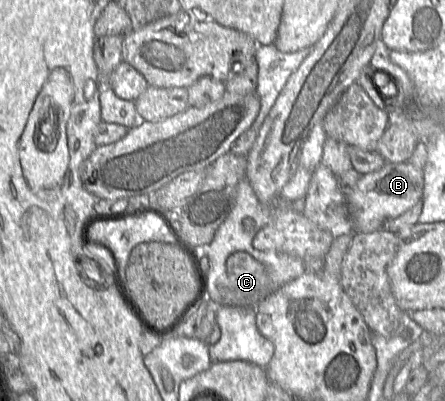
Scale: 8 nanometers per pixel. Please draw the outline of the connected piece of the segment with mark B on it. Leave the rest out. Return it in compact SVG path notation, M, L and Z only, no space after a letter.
M409 161L389 163L378 171L361 175L352 193L346 196L355 233L371 233L383 228L387 219L405 213L423 197L424 168Z

